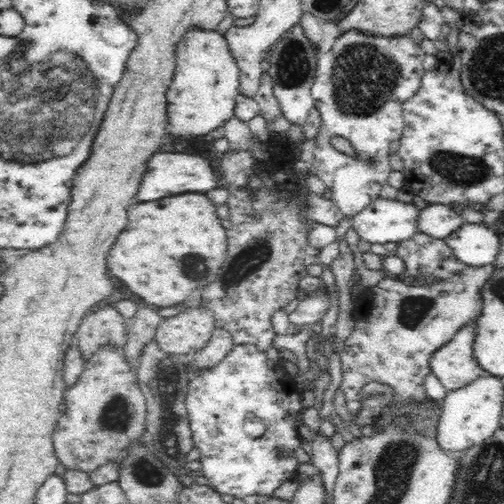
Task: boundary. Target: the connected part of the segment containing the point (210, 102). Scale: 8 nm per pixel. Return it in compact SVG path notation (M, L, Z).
M193 27L175 48L176 68L166 91L167 131L174 140L188 140L210 134L235 115L239 95L239 69L225 35Z

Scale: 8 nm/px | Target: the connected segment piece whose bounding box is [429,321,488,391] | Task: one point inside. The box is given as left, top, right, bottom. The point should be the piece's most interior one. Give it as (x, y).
(454, 365)

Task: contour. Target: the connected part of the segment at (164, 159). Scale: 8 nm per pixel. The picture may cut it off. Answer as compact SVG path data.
M164 152L164 154L154 154L148 162L148 170L140 182L138 190L138 202L148 202L148 200L158 200L164 196L174 196L174 194L184 194L184 192L206 192L218 186L218 176L214 173L210 162L204 156L198 154L174 154L174 152Z

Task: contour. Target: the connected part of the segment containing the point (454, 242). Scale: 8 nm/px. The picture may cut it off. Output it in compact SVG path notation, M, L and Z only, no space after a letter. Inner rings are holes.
M485 221L464 223L445 238L458 261L470 267L493 265L500 248L500 234Z

